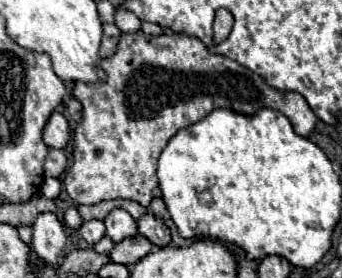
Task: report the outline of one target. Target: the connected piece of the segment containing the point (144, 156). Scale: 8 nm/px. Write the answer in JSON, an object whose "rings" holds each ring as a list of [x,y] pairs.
{"rings":[[[123,33],[113,57],[103,59],[101,67],[107,73],[107,81],[103,83],[77,83],[73,95],[83,105],[83,121],[75,129],[75,151],[73,165],[65,173],[65,189],[73,201],[79,205],[95,205],[105,199],[131,199],[149,207],[151,199],[161,197],[157,183],[157,157],[161,155],[167,141],[183,127],[197,123],[205,115],[215,109],[231,107],[231,111],[239,111],[241,115],[255,115],[255,111],[263,107],[271,107],[281,111],[293,125],[295,133],[301,137],[309,137],[313,131],[317,117],[309,109],[307,101],[299,93],[283,93],[269,87],[263,77],[255,75],[247,67],[227,59],[225,55],[215,55],[207,51],[207,47],[187,35],[145,35],[139,33]]]}

